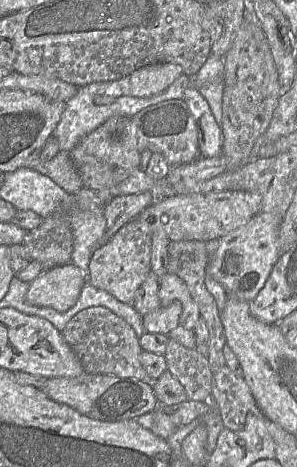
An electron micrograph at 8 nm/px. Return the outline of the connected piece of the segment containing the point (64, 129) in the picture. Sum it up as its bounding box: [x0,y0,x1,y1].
[52,73,190,152]

